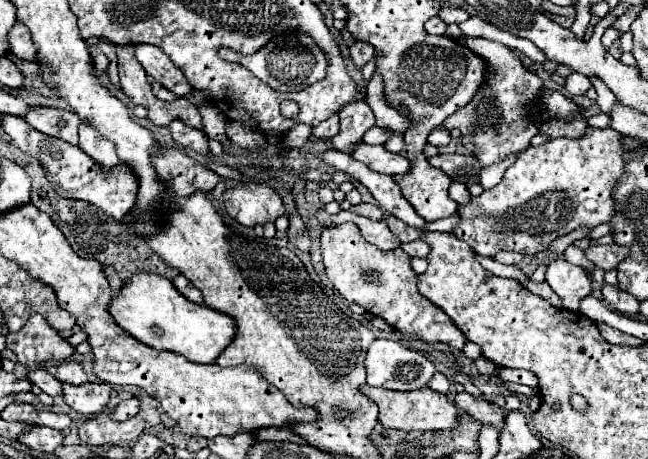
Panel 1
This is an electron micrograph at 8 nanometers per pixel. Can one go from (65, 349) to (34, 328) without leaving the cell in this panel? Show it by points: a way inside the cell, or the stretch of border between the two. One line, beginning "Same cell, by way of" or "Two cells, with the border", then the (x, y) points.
Same cell, by way of (52, 338)

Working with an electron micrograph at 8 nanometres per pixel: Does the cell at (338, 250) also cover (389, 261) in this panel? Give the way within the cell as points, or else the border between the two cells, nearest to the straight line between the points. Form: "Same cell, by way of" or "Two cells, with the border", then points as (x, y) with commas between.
Same cell, by way of (363, 257)

